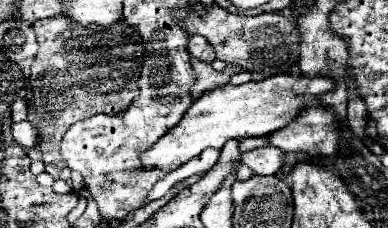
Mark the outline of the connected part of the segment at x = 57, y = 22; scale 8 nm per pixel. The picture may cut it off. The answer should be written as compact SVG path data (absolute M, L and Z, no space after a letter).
M55 16L49 20L37 20L33 29L39 42L39 52L35 56L29 84L27 84L27 108L29 108L29 122L39 128L41 142L59 142L77 120L89 118L93 114L117 114L123 106L129 106L137 90L139 80L139 66L143 60L143 46L139 42L139 34L131 30L123 20L115 26L107 26L107 30L99 30L99 26L75 26L65 16Z

